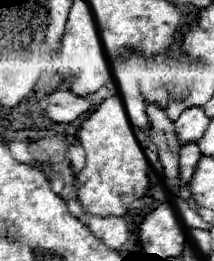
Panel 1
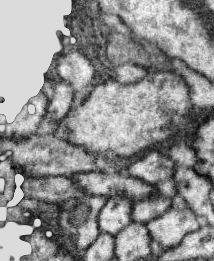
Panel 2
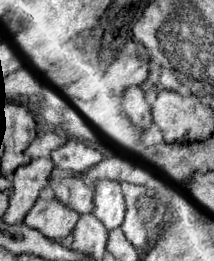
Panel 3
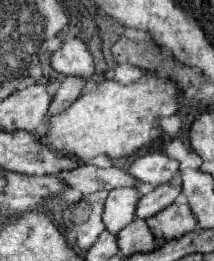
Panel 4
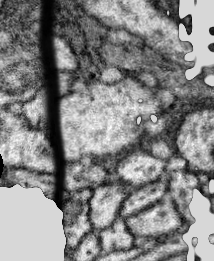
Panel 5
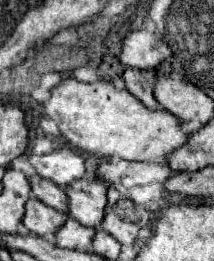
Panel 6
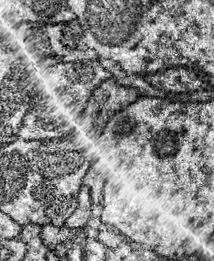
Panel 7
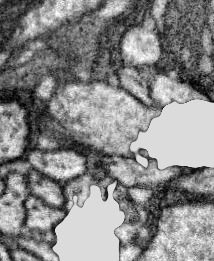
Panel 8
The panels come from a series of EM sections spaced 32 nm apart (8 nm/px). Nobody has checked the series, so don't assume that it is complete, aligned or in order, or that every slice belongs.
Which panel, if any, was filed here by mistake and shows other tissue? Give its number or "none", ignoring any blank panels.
7

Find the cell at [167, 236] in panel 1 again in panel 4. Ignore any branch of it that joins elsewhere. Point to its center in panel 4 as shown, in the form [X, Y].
[213, 132]

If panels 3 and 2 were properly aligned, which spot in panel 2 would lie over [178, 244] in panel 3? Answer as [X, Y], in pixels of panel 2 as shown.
[47, 249]

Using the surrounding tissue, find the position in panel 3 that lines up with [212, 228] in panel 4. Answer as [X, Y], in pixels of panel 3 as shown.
[11, 225]

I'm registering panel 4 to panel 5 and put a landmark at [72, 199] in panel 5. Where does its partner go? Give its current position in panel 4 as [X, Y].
[86, 199]

